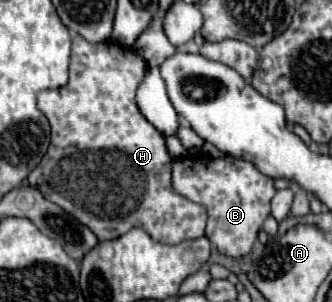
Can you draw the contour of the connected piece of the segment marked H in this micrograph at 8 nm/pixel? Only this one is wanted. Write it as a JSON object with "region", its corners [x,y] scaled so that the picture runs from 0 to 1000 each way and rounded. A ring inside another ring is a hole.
{"region":[[[244,116],[220,123],[220,162],[214,162],[214,222],[208,222],[208,275],[172,301],[130,301],[117,315],[117,368],[136,374],[136,387],[154,407],[154,480],[142,513],[130,520],[123,546],[87,579],[87,606],[99,619],[111,619],[123,632],[123,646],[136,646],[136,659],[172,672],[190,699],[202,699],[208,712],[220,712],[226,725],[238,725],[244,738],[256,738],[256,752],[268,752],[280,772],[292,772],[298,798],[316,791],[352,791],[370,772],[383,772],[395,752],[425,752],[449,772],[455,791],[479,798],[479,805],[545,805],[557,791],[593,791],[617,778],[617,738],[623,738],[623,699],[617,685],[605,685],[599,672],[581,672],[569,659],[557,659],[551,646],[533,646],[515,619],[515,540],[521,526],[503,507],[497,487],[497,454],[425,381],[413,341],[407,341],[407,301],[419,288],[419,275],[431,268],[443,235],[443,209],[437,195],[425,195],[413,175],[401,175],[395,162],[370,162],[358,142],[340,136],[316,136],[316,142],[268,142],[262,129],[244,129]]]}

